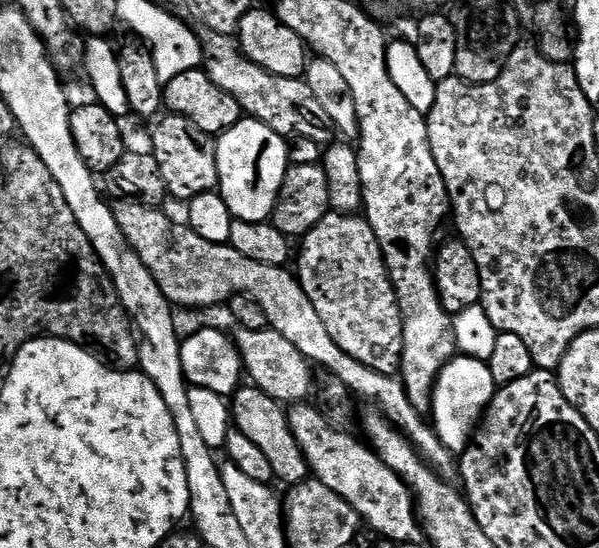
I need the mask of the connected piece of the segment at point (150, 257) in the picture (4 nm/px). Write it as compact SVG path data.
M130 200L114 201L112 208L123 236L129 241L129 247L136 252L139 260L147 268L147 272L151 272L151 276L158 282L163 296L174 307L217 306L220 302L221 305L228 303L234 294L251 296L263 308L263 313L267 315L268 329L279 332L279 336L287 336L287 340L291 340L291 344L295 344L295 348L299 348L299 352L303 352L305 359L314 367L339 376L339 380L343 380L343 384L347 384L350 394L358 399L366 398L367 401L374 402L377 405L374 407L413 443L418 454L437 471L437 475L442 480L453 480L458 477L458 459L445 447L443 440L439 440L436 430L427 421L426 415L420 414L415 408L415 404L411 404L400 377L375 372L375 368L367 368L367 364L359 364L359 360L355 360L355 356L347 356L347 352L343 352L343 348L339 348L339 344L335 344L334 338L327 332L327 327L323 325L323 319L319 317L319 312L315 312L315 304L311 304L311 300L307 300L307 292L303 292L301 281L292 269L271 264L259 264L259 260L251 260L251 256L243 256L243 252L239 252L228 244L211 244L211 240L203 240L203 236L196 234L189 225L181 223L180 226L179 223L172 222L164 214L164 209L144 206Z

